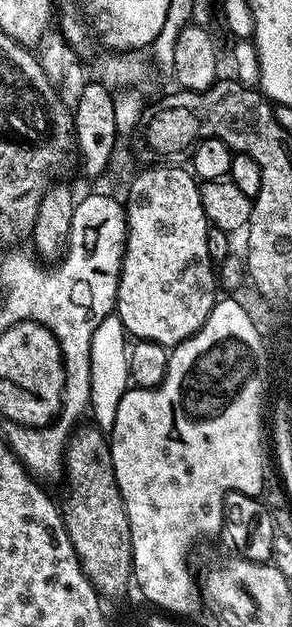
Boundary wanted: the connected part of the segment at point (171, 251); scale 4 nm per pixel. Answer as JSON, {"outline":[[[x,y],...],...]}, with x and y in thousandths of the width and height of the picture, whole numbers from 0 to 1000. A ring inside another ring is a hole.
{"outline":[[[524,265],[514,271],[490,273],[469,285],[459,282],[438,292],[438,295],[445,293],[442,322],[425,324],[425,332],[428,356],[442,368],[428,378],[428,413],[414,416],[414,445],[401,461],[401,486],[394,490],[394,506],[425,517],[432,534],[469,542],[517,542],[531,549],[558,549],[582,555],[613,550],[627,542],[640,542],[668,530],[682,530],[682,523],[695,523],[723,491],[750,478],[747,439],[736,435],[736,418],[712,407],[709,386],[719,359],[709,344],[695,338],[688,300],[678,285],[637,266],[634,271],[620,265]]]}

